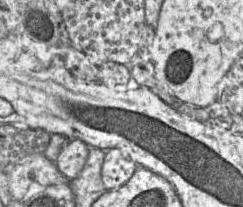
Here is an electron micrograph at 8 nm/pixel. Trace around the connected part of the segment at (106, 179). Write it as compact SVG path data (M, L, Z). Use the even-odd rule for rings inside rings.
M118 148L106 150L102 166L102 180L107 191L127 183L138 169L138 165Z

